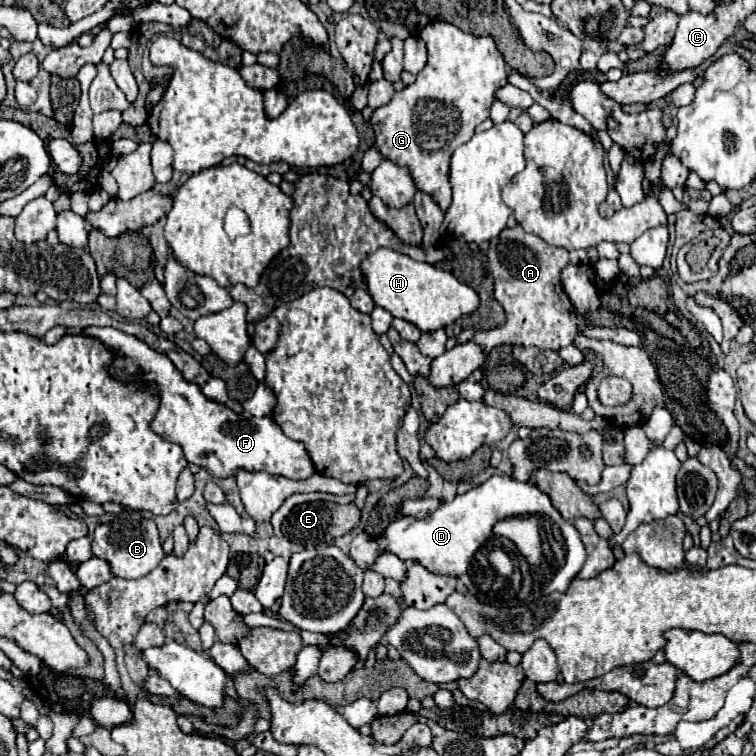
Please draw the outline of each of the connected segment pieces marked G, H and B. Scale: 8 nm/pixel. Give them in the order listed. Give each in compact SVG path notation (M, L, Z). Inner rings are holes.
M429 23L419 37L427 45L427 65L417 73L413 85L407 85L405 91L395 93L391 103L373 111L371 125L375 131L375 147L395 165L407 167L415 187L429 193L447 211L451 205L451 155L489 117L495 89L507 83L507 67L491 37L463 33L451 23Z
M379 247L361 263L361 269L365 273L367 291L371 293L373 301L389 311L393 317L413 323L423 333L453 325L457 319L461 319L463 315L471 315L479 307L477 293L469 285L459 283L455 275L437 269L431 263L415 261L395 249Z
M123 509L115 515L113 521L101 523L95 527L93 535L93 555L107 561L111 575L123 579L139 579L151 573L163 559L163 549L159 541L159 531L153 519L143 517L139 511Z

